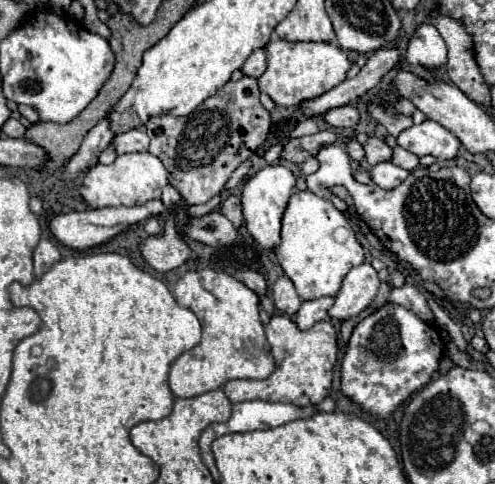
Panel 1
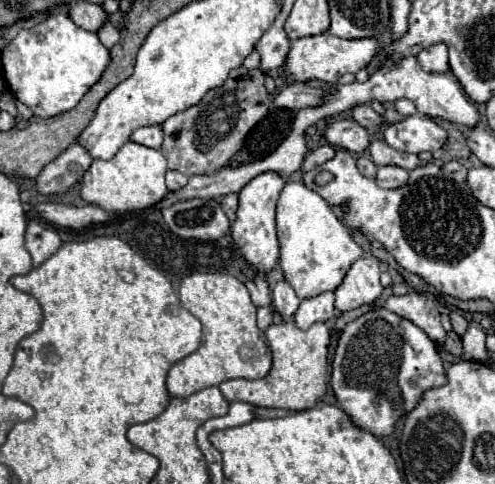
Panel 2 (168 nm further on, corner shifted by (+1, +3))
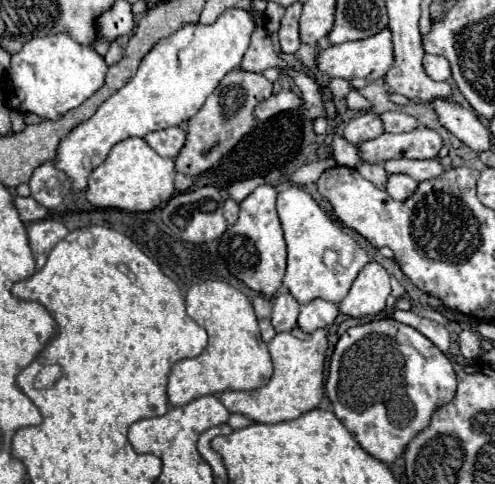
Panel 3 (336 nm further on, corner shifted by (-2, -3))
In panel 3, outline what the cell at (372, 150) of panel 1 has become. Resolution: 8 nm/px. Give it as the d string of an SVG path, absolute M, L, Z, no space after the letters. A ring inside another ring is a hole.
M388 159L384 161L384 169L388 173L404 173L416 181L426 181L438 177L444 169L436 159L430 161L412 161L412 159Z

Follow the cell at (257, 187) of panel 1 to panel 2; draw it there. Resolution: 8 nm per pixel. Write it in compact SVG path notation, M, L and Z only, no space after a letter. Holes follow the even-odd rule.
M261 173L239 191L237 219L231 225L231 239L241 257L259 273L269 273L279 261L279 243L275 233L275 205L285 181L277 173Z

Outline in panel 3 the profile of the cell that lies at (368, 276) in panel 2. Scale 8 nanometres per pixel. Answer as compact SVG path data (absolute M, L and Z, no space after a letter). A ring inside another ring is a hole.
M370 261L352 283L348 295L338 303L340 311L348 317L378 315L386 307L386 297L390 295L390 277L386 269Z

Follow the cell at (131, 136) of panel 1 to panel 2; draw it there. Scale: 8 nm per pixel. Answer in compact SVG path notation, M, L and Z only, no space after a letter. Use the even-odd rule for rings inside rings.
M159 125L141 127L141 129L137 129L137 131L131 135L131 141L141 143L141 145L151 147L151 149L159 149L159 147L161 147L161 141L163 141L163 129L161 129Z

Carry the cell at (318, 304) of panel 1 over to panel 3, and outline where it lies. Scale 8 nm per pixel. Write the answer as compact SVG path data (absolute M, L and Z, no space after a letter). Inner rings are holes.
M314 299L314 301L300 307L298 327L304 333L314 333L320 327L332 325L336 315L338 315L336 303L330 303L330 301L324 301L324 299Z

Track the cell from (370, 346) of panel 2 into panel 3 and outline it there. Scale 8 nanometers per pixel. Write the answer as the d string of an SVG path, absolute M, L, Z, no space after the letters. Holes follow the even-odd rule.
M378 319L350 327L336 343L326 381L326 395L334 407L334 415L348 427L364 451L384 463L392 463L404 451L410 439L428 425L432 413L454 397L456 388L457 376L450 359L414 327L394 319Z

